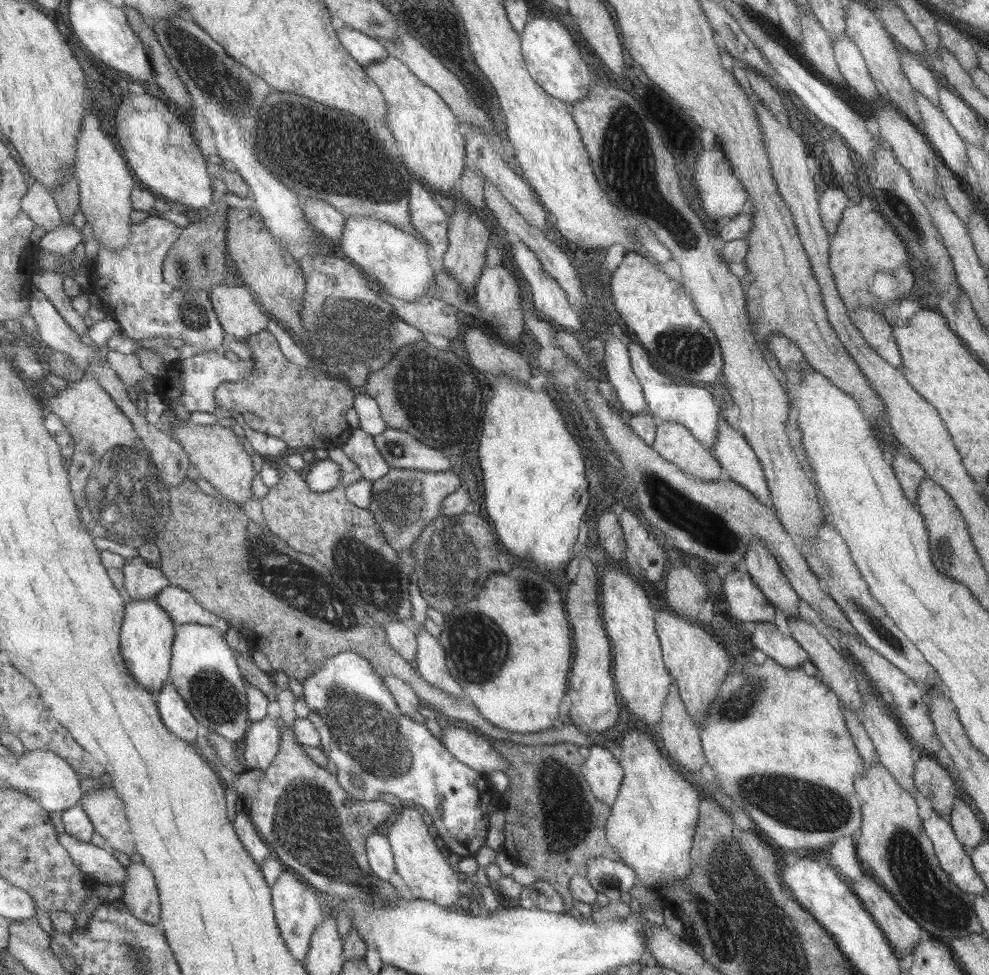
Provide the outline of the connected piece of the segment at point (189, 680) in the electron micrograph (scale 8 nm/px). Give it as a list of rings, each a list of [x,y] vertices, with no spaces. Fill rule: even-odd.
[[[201,624],[177,626],[179,634],[175,634],[173,648],[173,666],[171,680],[179,694],[191,706],[191,712],[203,724],[203,730],[213,730],[225,736],[231,742],[247,736],[249,728],[249,680],[239,666],[237,652],[227,644],[227,634]]]

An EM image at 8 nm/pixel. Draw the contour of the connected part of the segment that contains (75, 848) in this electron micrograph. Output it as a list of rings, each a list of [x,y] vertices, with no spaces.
[[[61,834],[61,844],[75,858],[77,866],[91,874],[103,886],[123,886],[129,880],[129,868],[123,866],[109,848],[99,848],[89,842],[81,842],[71,834]]]

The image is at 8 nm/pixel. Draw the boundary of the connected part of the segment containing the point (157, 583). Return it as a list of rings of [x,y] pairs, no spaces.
[[[141,556],[127,558],[123,574],[125,574],[123,586],[127,592],[127,600],[151,600],[169,586],[173,586],[161,568],[151,568],[151,564]]]

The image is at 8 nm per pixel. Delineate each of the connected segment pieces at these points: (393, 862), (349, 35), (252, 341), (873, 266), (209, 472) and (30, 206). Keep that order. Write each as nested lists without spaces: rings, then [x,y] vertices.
[[[379,830],[375,834],[369,836],[367,840],[367,852],[369,852],[369,860],[371,860],[371,868],[375,870],[375,874],[379,874],[383,880],[391,880],[391,876],[397,870],[397,858],[395,858],[395,850],[391,846],[389,836]]]
[[[347,26],[341,28],[339,40],[347,48],[347,52],[351,52],[355,62],[361,66],[383,64],[387,62],[387,58],[391,58],[391,52],[385,48],[385,44],[365,36],[363,32],[357,32],[355,28],[347,28]]]
[[[273,332],[253,334],[245,340],[245,344],[253,352],[255,374],[243,382],[219,386],[219,390],[215,392],[219,408],[229,410],[235,416],[243,416],[243,420],[251,424],[251,428],[261,434],[285,440],[289,448],[305,446],[313,450],[317,438],[321,438],[327,448],[343,448],[353,438],[355,428],[351,428],[347,422],[347,410],[355,408],[355,400],[359,394],[355,386],[329,378],[325,370],[311,370],[293,364]]]
[[[827,188],[819,196],[821,218],[829,238],[829,268],[833,272],[833,280],[837,292],[847,308],[873,308],[873,296],[867,290],[867,282],[875,272],[889,272],[905,264],[907,254],[905,246],[897,232],[889,228],[891,222],[885,222],[883,216],[875,212],[863,212],[859,204],[851,204],[841,188]]]
[[[175,418],[171,432],[177,438],[177,442],[181,442],[183,448],[189,452],[189,458],[193,466],[199,470],[199,476],[205,478],[219,494],[223,494],[227,502],[241,506],[243,502],[253,500],[253,492],[251,492],[253,478],[259,476],[255,474],[255,468],[253,468],[253,458],[251,458],[253,452],[239,442],[239,438],[235,436],[235,432],[227,422],[201,426],[189,418],[187,420]]]
[[[35,182],[27,196],[23,198],[23,210],[31,214],[37,226],[43,226],[49,232],[63,226],[63,214],[57,204],[55,194],[41,182]]]

